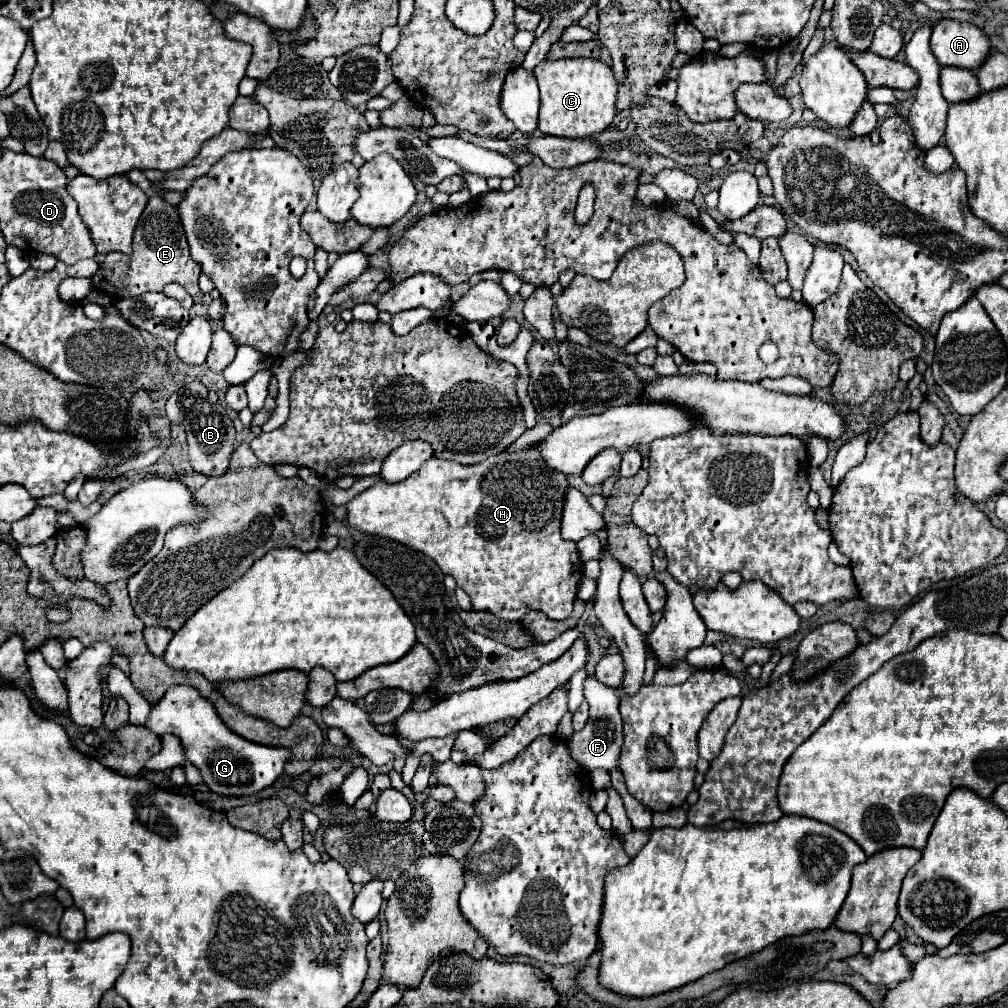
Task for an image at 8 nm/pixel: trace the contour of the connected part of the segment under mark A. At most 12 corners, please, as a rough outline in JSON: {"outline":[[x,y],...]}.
{"outline":[[938,20],[930,48],[942,66],[974,70],[992,50],[970,22]]}

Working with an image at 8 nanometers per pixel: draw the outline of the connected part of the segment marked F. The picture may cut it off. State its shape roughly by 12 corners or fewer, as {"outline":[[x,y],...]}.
{"outline":[[584,682],[586,728],[568,738],[586,770],[614,770],[624,744],[618,692]]}

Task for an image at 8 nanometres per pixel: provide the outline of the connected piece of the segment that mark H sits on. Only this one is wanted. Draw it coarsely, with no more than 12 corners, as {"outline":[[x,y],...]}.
{"outline":[[530,450],[430,458],[346,502],[474,610],[572,612],[566,476]]}

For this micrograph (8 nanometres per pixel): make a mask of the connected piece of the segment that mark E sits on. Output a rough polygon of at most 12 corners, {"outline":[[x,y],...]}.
{"outline":[[150,198],[130,256],[112,252],[92,278],[112,298],[178,282],[194,302],[200,264],[176,206]]}

